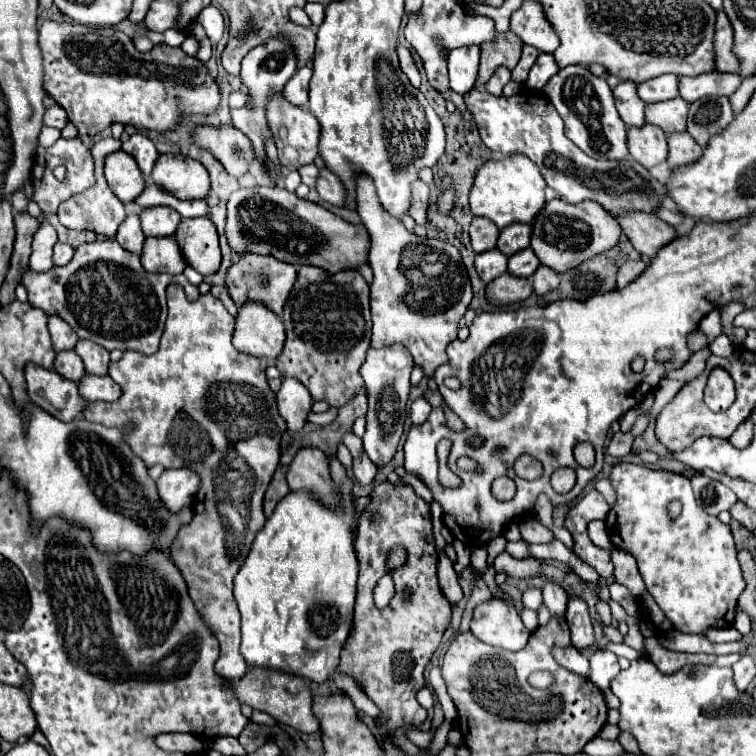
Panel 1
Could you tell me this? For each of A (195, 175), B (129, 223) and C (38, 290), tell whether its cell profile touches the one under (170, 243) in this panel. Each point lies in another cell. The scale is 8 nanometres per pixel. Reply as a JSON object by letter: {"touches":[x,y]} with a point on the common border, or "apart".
{"A":"apart","B":{"touches":[142,246]},"C":{"touches":[156,272]}}

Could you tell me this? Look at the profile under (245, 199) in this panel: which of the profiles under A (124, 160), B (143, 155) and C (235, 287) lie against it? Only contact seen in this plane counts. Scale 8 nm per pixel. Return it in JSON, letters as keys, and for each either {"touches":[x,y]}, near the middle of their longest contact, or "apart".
{"A":"apart","B":"apart","C":{"touches":[269,255]}}

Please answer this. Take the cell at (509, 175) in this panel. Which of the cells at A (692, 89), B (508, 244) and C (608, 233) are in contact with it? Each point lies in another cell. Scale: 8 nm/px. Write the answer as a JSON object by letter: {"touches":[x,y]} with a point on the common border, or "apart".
{"A":"apart","B":{"touches":[515,223]},"C":{"touches":[538,212]}}

